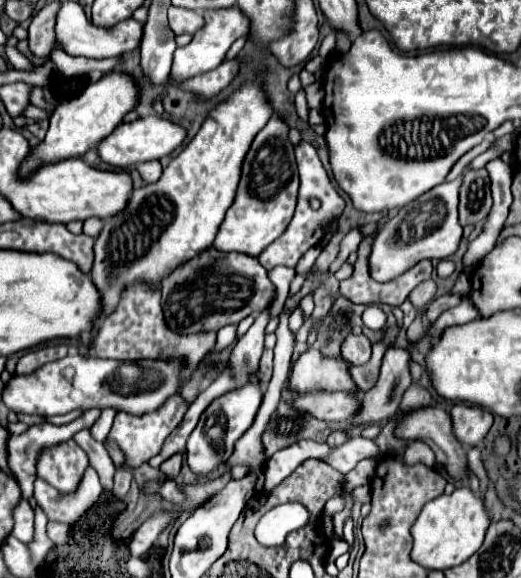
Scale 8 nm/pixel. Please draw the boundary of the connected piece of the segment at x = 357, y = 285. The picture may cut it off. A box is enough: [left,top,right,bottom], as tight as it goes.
[340,235,432,305]

